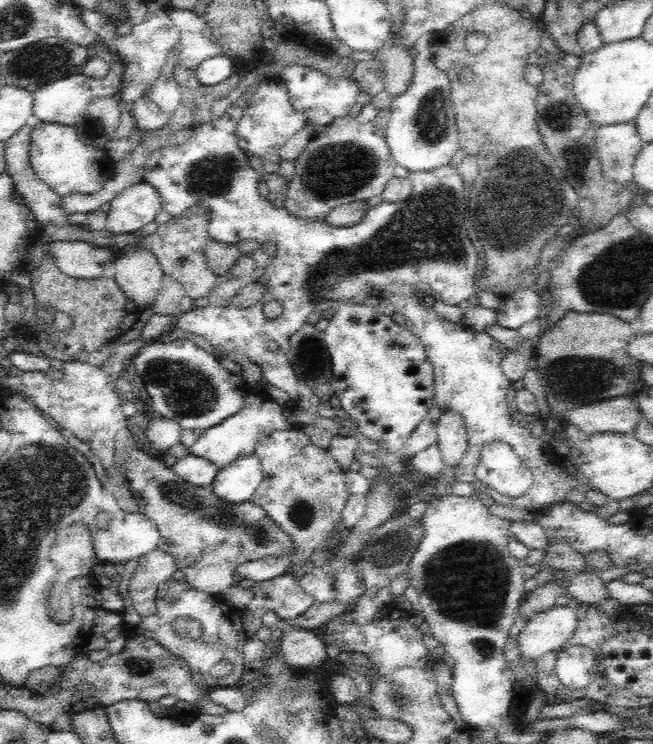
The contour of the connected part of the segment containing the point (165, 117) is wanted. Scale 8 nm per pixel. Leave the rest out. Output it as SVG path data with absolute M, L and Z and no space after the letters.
M144 94L131 104L130 116L139 131L149 133L161 129L165 124L168 125L172 112L162 110Z

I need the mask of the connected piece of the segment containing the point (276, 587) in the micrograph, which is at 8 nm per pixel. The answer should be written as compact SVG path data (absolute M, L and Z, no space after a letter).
M289 572L276 576L272 580L254 583L250 589L253 591L254 596L250 604L240 611L240 621L248 638L254 638L256 632L263 625L262 616L269 610L273 610L281 620L290 621L296 616L300 616L304 610L310 608L315 602L314 597L304 592L304 589L299 585L299 579Z

